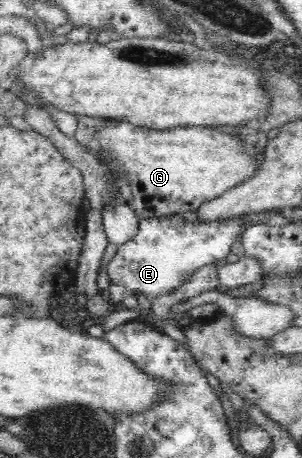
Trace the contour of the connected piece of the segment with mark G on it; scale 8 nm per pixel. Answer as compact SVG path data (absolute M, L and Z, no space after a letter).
M124 121L111 122L94 133L94 145L110 150L120 166L128 172L127 187L131 187L134 212L143 217L164 217L170 214L198 212L200 205L220 197L229 189L252 179L260 171L262 159L256 153L253 140L244 142L241 136L204 127L176 127L158 131Z

